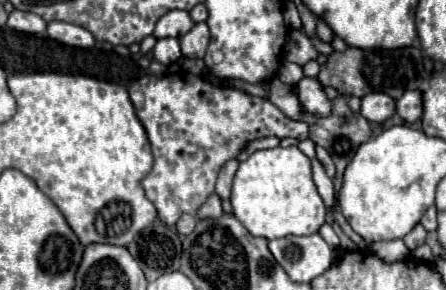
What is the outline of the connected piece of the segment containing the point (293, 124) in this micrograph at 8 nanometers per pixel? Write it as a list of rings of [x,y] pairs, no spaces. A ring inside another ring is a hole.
[[[170,74],[170,76],[162,76],[162,78],[142,76],[130,84],[128,94],[136,108],[136,116],[140,118],[142,126],[146,128],[148,140],[152,144],[152,154],[154,154],[154,166],[152,166],[150,174],[146,174],[146,178],[142,180],[142,186],[146,190],[148,200],[156,206],[158,218],[170,226],[176,224],[176,220],[182,214],[196,216],[198,208],[214,192],[214,184],[216,184],[220,168],[228,160],[238,158],[238,154],[252,140],[266,138],[266,136],[296,138],[296,140],[308,138],[308,124],[304,120],[288,118],[268,98],[250,96],[238,88],[214,86],[194,74],[184,74],[184,76]]]

